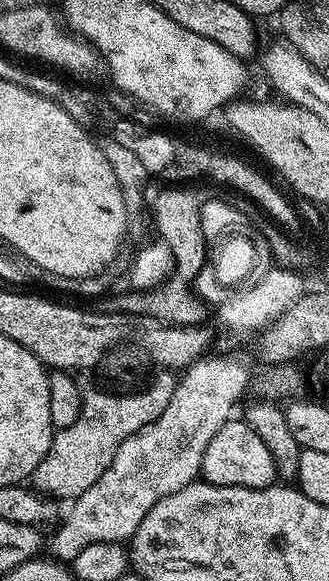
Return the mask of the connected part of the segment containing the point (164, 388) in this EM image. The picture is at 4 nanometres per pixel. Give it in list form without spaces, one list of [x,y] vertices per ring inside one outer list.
[[[162,376],[156,389],[148,393],[148,397],[136,397],[136,401],[116,401],[116,397],[100,397],[100,393],[92,393],[91,386],[80,388],[80,414],[70,427],[57,429],[52,434],[50,451],[38,463],[32,472],[30,481],[39,492],[53,498],[68,497],[75,499],[94,487],[98,479],[114,463],[114,455],[126,439],[130,439],[142,427],[154,423],[162,411],[166,411],[166,403],[174,396],[177,378]]]

